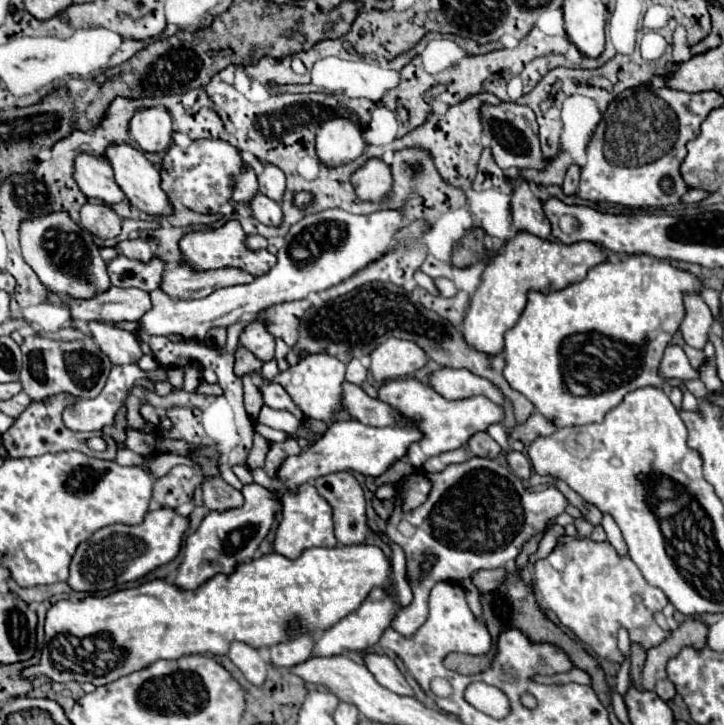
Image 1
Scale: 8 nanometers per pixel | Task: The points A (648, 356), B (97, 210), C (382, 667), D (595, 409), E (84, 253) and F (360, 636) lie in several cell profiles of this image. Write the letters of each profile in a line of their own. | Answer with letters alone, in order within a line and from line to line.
A D
B
C
E
F

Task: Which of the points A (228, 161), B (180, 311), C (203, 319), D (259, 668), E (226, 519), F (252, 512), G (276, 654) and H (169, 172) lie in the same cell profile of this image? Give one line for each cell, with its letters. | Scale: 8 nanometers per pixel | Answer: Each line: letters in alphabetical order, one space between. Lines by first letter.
A H
B C
D
E F
G

